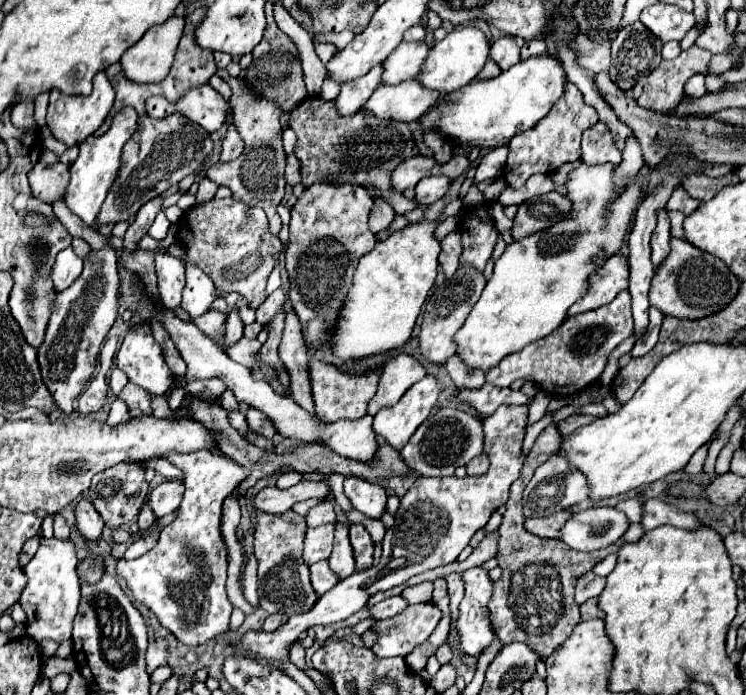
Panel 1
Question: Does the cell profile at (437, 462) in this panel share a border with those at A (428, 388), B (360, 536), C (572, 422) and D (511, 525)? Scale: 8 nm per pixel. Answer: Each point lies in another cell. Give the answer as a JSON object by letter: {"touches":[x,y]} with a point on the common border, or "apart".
{"A":{"touches":[414,430]},"B":"apart","C":"apart","D":"apart"}

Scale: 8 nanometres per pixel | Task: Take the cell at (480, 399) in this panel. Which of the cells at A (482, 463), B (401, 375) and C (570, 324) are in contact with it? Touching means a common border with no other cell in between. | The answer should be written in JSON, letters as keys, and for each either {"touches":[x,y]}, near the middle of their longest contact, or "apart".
{"A":"apart","B":"apart","C":{"touches":[497,385]}}

